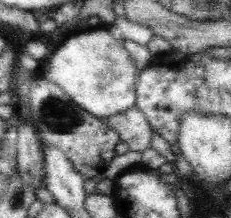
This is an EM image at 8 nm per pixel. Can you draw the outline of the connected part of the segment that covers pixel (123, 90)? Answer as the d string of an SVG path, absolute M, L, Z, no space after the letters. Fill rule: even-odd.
M98 26L86 33L70 36L50 55L48 61L39 70L40 77L58 85L76 105L98 118L107 119L111 115L136 106L135 87L139 71L124 44L113 38L107 26Z

